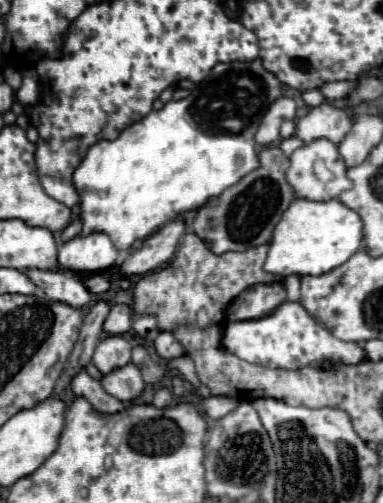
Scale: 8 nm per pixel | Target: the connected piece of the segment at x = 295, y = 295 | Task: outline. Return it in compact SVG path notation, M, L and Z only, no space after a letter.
M288 276L284 280L284 286L288 290L288 300L290 302L298 302L300 300L300 280L296 276Z

